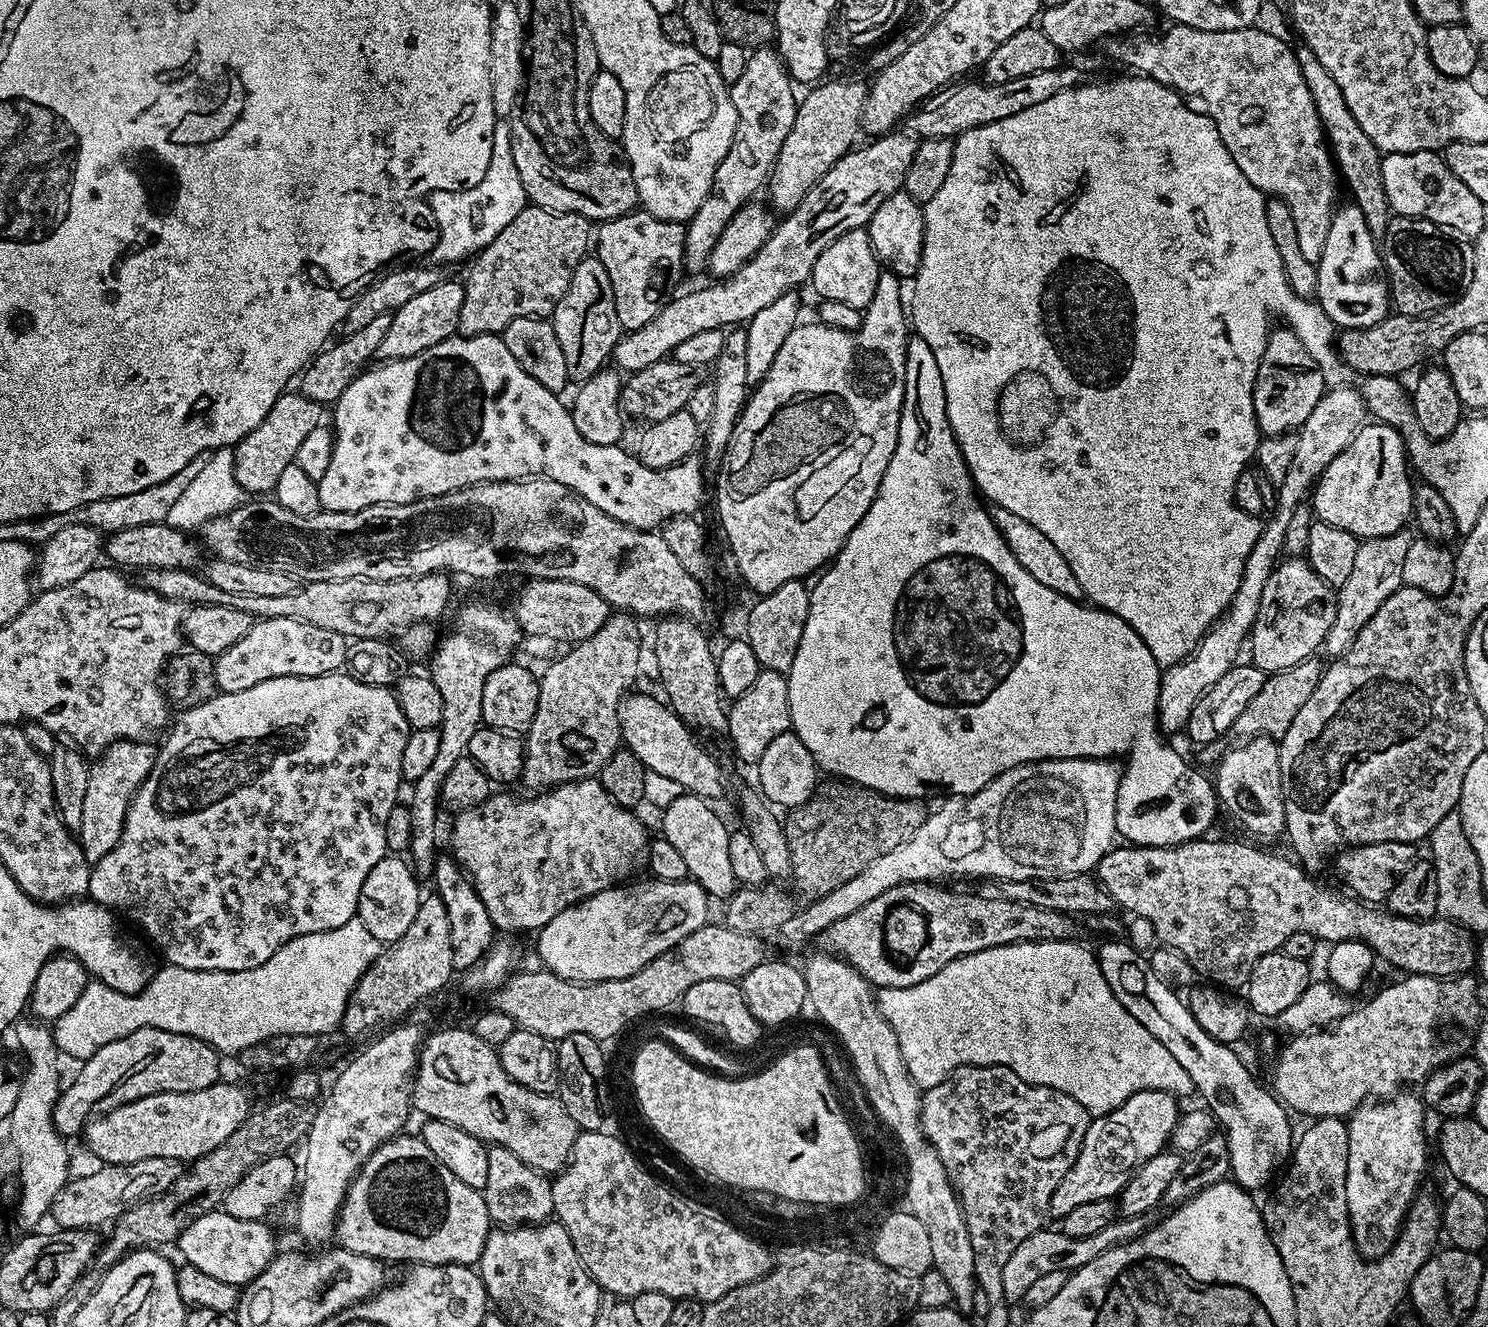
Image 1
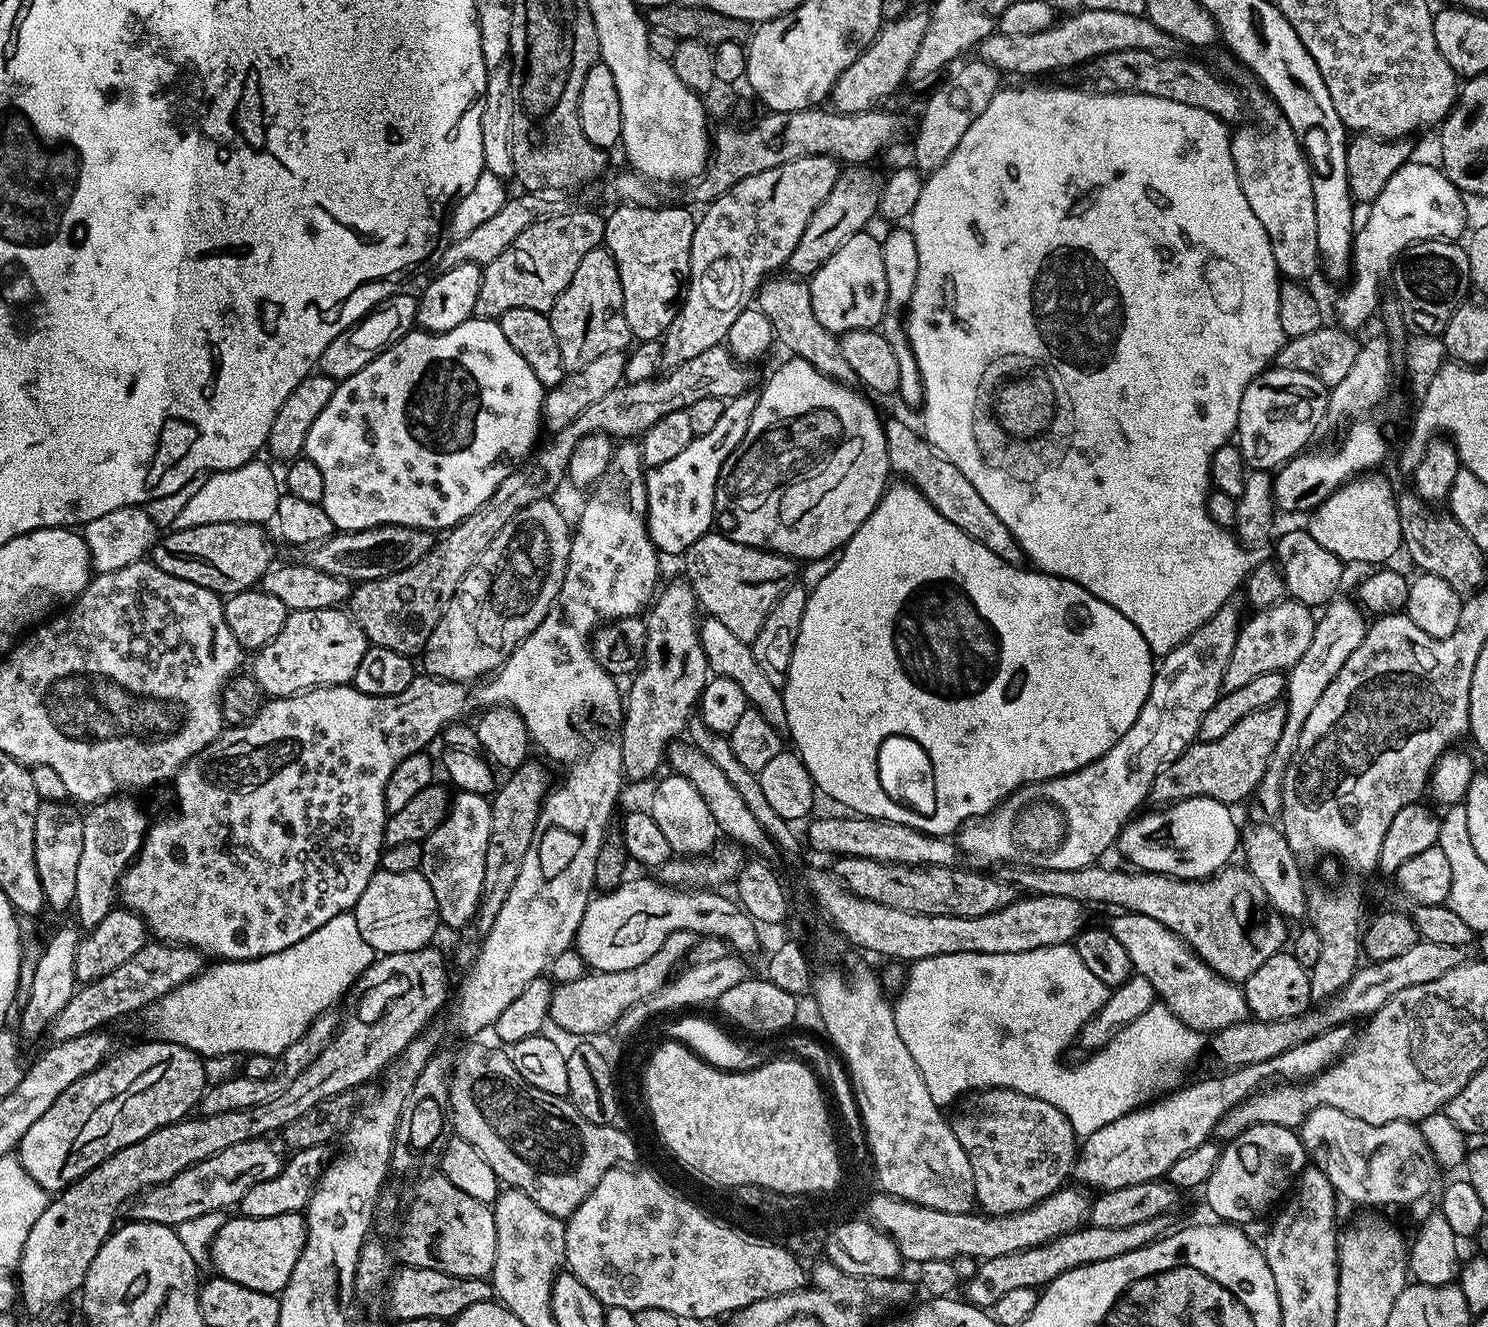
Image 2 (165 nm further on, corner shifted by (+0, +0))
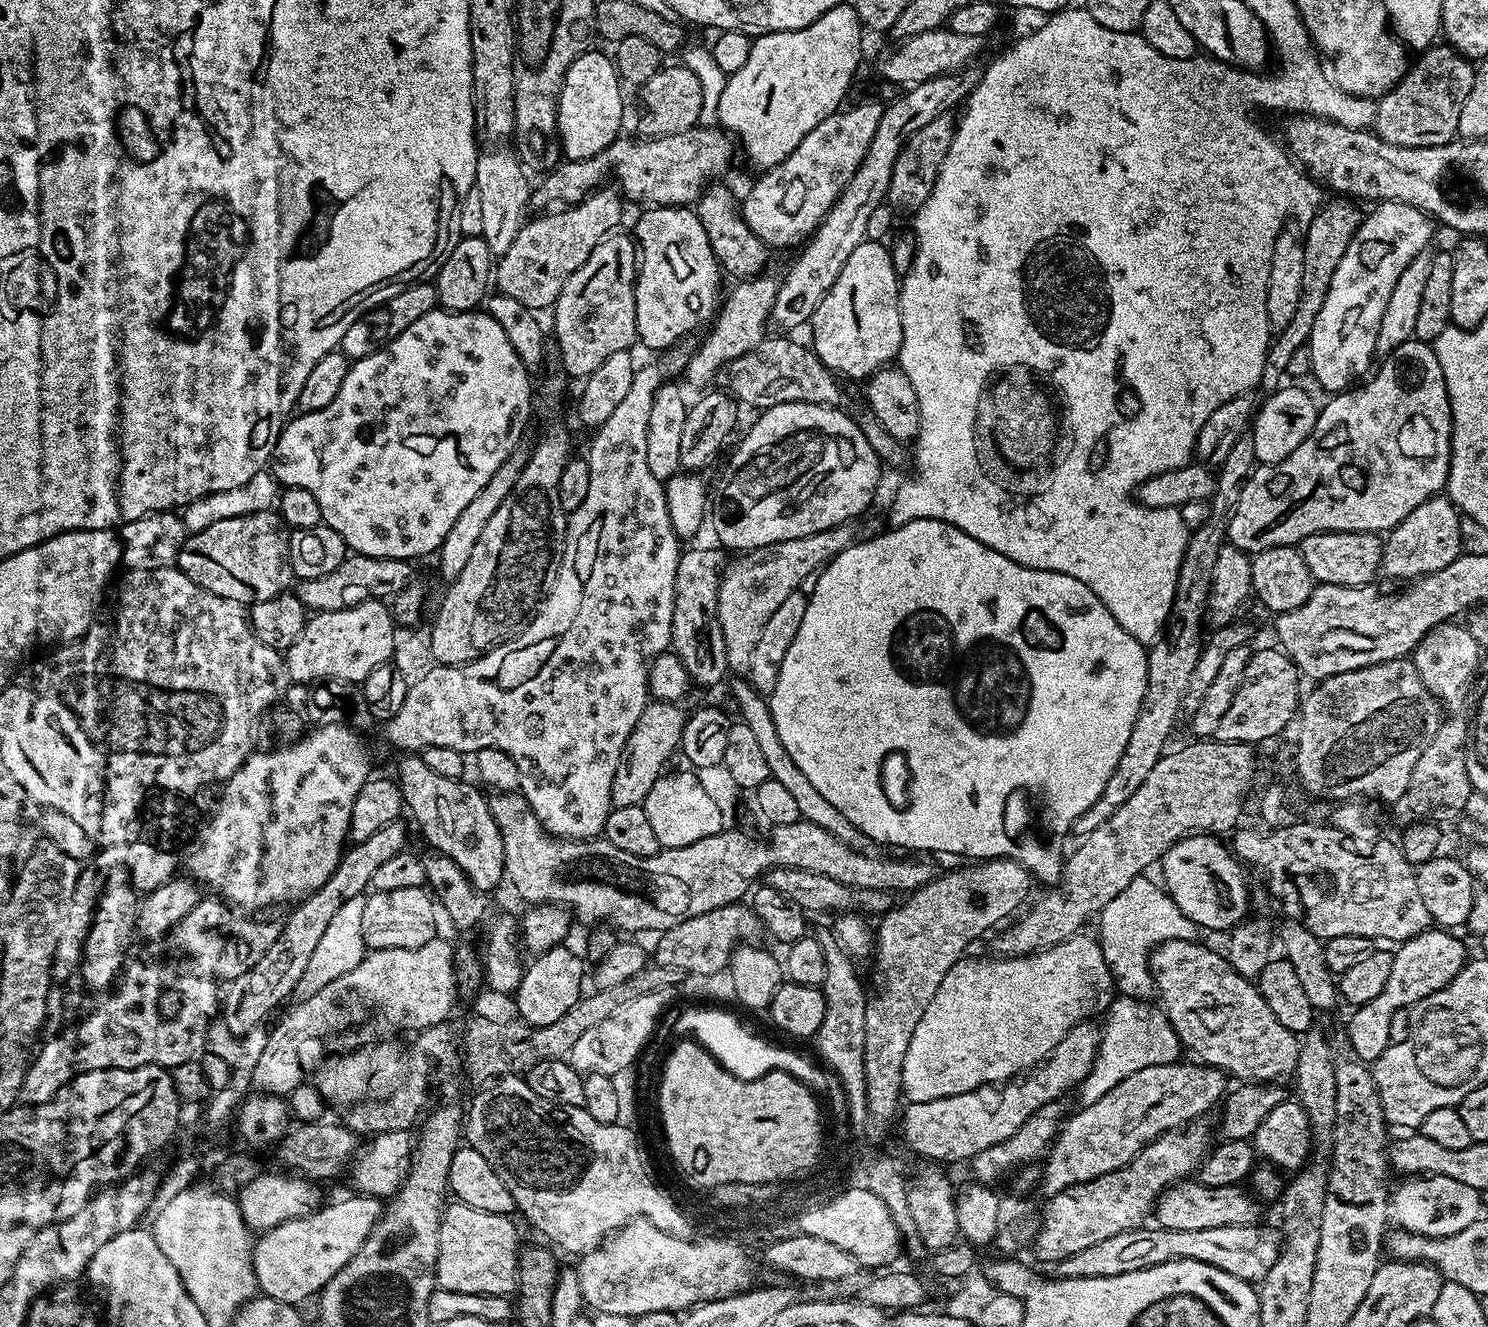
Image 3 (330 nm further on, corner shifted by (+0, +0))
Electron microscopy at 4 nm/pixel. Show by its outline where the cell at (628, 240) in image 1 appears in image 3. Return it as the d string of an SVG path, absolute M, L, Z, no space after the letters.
M652 206L647 210L637 218L634 231L638 245L634 322L637 341L660 354L679 345L676 343L695 328L703 329L716 316L722 269L691 207Z

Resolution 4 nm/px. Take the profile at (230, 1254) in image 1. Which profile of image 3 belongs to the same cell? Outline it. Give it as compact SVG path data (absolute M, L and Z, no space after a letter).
M351 1194L345 1200L336 1200L333 1204L325 1203L316 1209L315 1212L305 1216L295 1216L293 1220L284 1220L278 1226L269 1228L267 1232L261 1232L255 1237L252 1245L252 1268L256 1275L258 1289L263 1295L270 1298L278 1298L287 1304L303 1305L303 1300L315 1297L358 1254L362 1242L370 1234L370 1230L380 1219L382 1204L375 1196L361 1196Z

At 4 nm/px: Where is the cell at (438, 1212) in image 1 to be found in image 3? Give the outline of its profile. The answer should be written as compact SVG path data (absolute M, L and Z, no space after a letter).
M452 1202L445 1207L438 1230L438 1262L436 1286L446 1290L458 1290L458 1294L498 1294L511 1297L516 1291L516 1262L520 1257L521 1241L516 1241L516 1228L508 1216L490 1214L474 1206Z

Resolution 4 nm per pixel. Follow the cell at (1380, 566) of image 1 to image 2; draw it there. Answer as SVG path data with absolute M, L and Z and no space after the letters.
M1333 599L1319 613L1314 638L1310 638L1310 647L1286 673L1286 699L1283 701L1286 706L1286 726L1282 726L1282 738L1278 738L1278 744L1274 746L1274 754L1270 754L1266 772L1262 774L1260 785L1256 787L1254 793L1257 806L1268 815L1265 817L1279 817L1286 766L1294 754L1295 747L1298 746L1298 734L1302 734L1302 726L1306 726L1307 716L1313 712L1318 698L1322 698L1326 686L1334 682L1338 670L1346 666L1346 658L1350 658L1350 654L1354 654L1354 650L1362 646L1362 638L1368 632L1369 621L1364 620L1365 613L1361 605L1355 599L1352 599L1353 601L1340 599Z

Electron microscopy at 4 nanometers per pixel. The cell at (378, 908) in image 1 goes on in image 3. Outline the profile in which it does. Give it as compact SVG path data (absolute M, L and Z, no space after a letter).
M410 887L388 891L373 891L365 897L362 913L362 934L369 949L414 949L435 939L436 907L431 893L424 888Z

